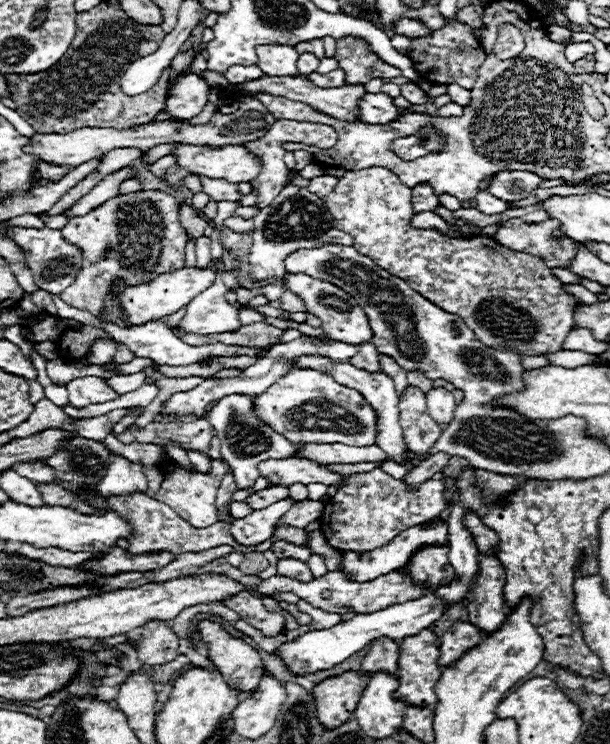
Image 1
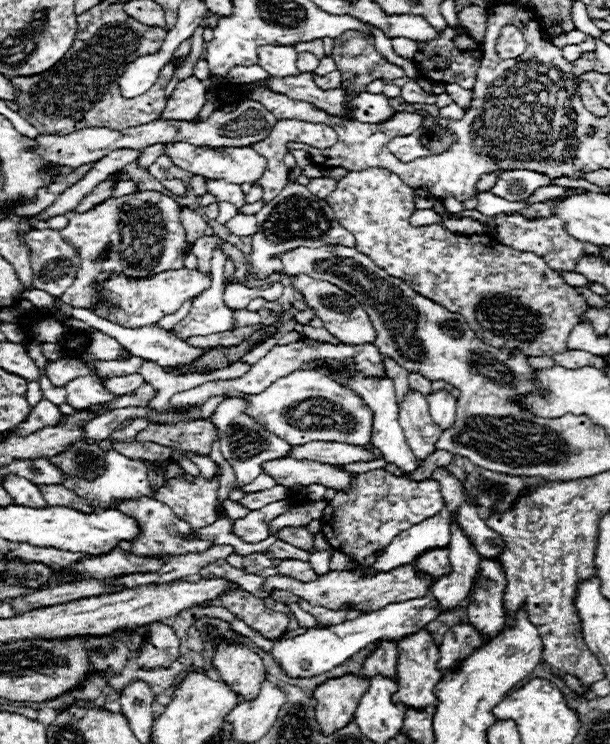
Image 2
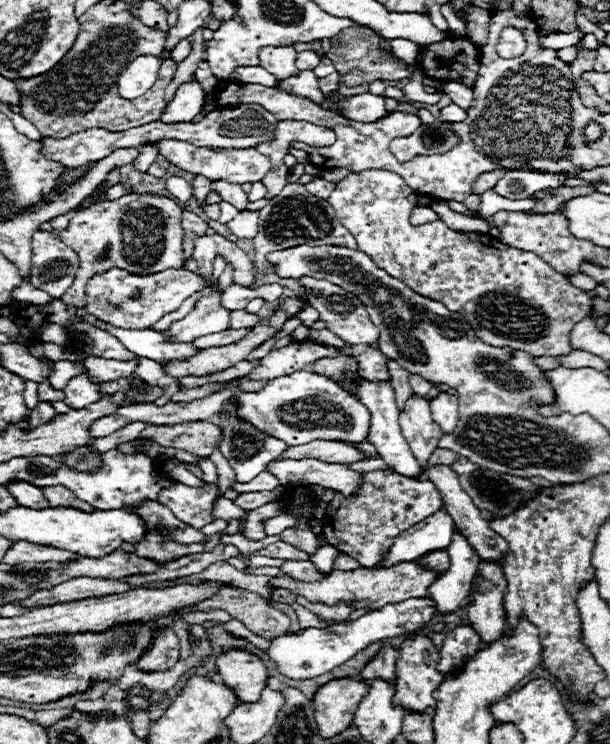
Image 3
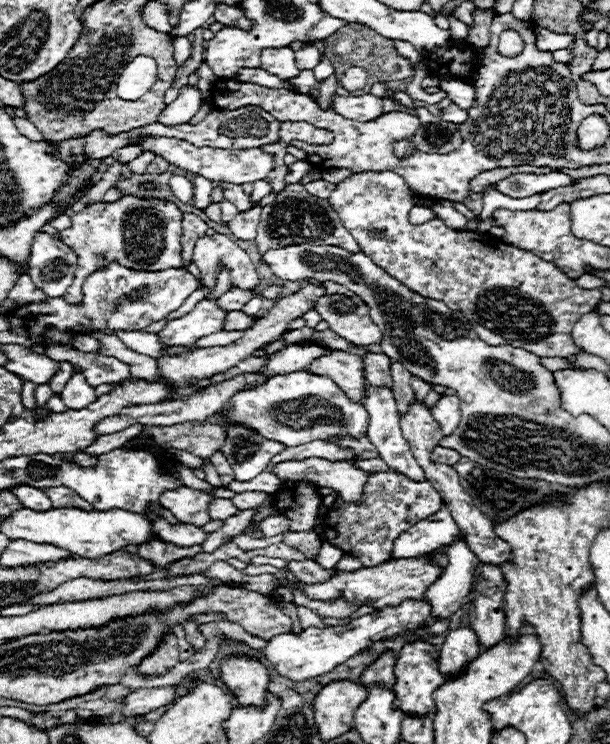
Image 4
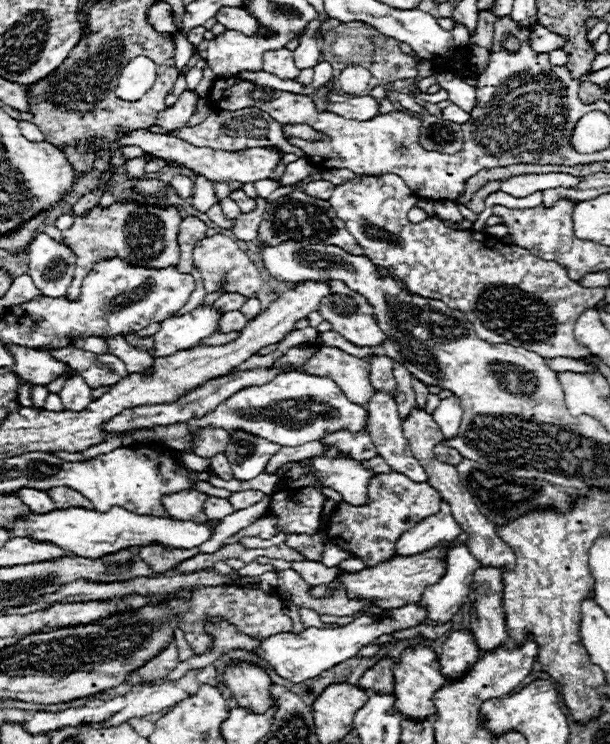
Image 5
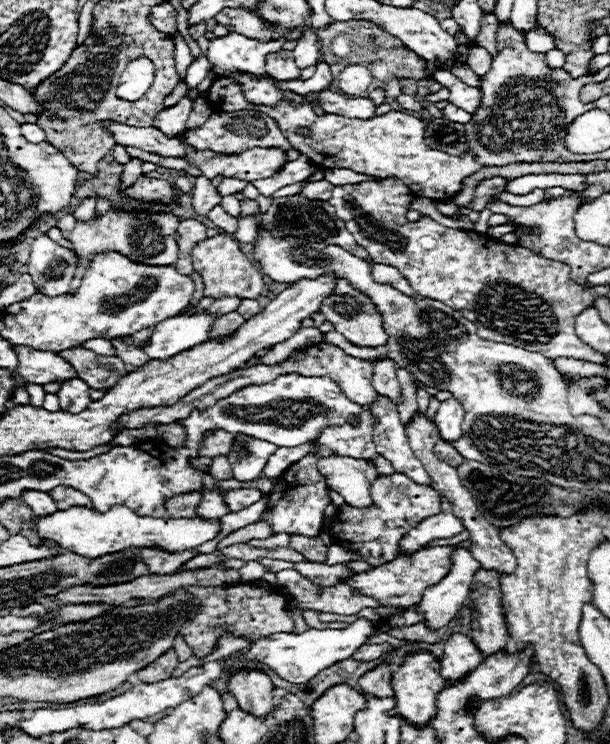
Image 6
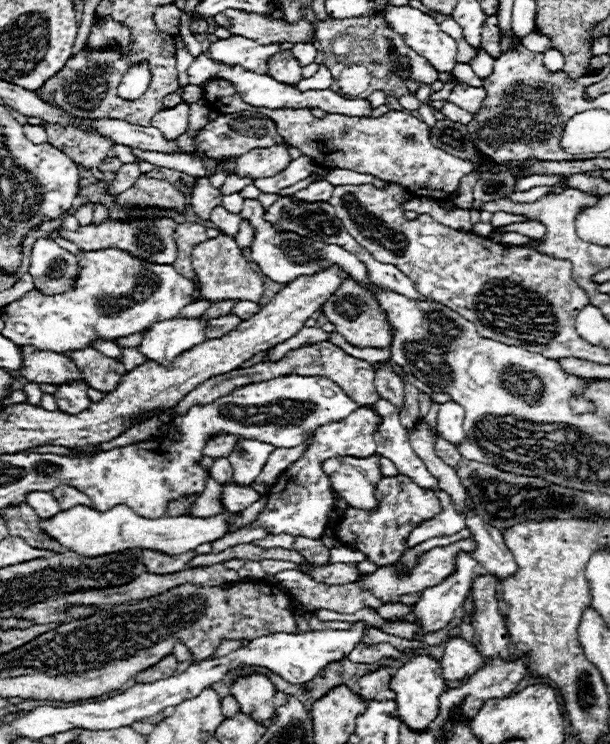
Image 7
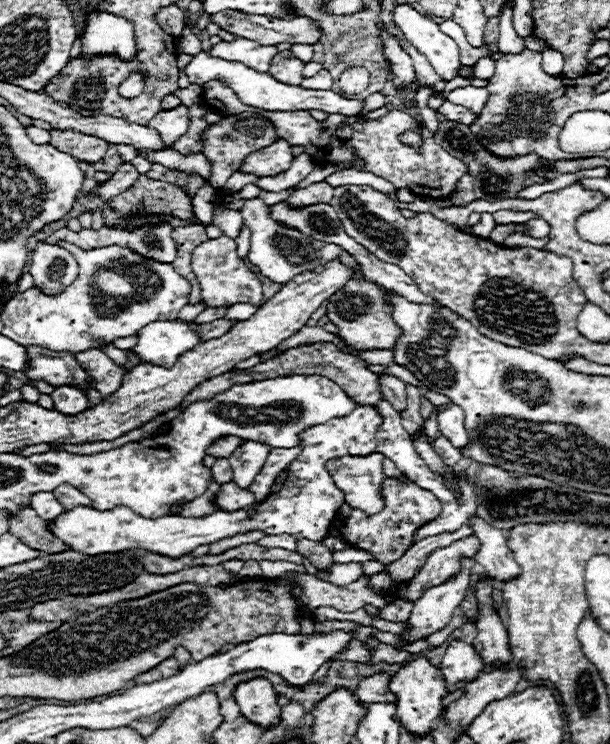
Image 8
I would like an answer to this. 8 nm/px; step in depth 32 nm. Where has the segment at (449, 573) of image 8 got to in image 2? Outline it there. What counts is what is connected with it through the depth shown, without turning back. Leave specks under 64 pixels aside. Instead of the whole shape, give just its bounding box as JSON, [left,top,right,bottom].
[264,564,432,612]

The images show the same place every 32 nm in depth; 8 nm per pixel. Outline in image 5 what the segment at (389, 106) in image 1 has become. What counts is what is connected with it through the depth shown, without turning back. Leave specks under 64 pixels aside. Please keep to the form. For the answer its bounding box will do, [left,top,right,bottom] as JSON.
[326,92,378,120]

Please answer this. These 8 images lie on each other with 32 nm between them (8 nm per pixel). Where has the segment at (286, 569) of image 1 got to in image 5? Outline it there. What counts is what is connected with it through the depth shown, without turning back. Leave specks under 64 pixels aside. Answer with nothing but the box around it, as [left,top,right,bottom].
[292,560,346,586]

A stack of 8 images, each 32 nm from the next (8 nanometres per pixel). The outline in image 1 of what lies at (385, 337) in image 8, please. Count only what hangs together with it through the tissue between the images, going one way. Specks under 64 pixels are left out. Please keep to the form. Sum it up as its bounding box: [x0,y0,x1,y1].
[286,274,374,344]

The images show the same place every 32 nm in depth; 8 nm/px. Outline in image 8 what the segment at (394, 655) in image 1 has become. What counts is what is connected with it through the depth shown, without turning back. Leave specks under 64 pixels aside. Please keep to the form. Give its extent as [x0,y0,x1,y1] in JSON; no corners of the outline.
[356,674,394,706]

